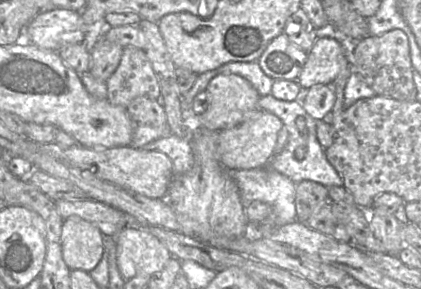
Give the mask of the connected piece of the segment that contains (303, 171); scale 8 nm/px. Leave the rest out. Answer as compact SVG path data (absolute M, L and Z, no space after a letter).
M263 95L258 105L263 111L273 113L283 122L287 129L287 141L282 150L273 158L271 167L279 173L289 177L293 182L298 183L304 180L318 182L326 187L343 185L337 170L328 161L323 146L316 139L316 126L319 121L329 124L331 118L316 119L310 116L303 108L301 102L284 101L272 95Z

